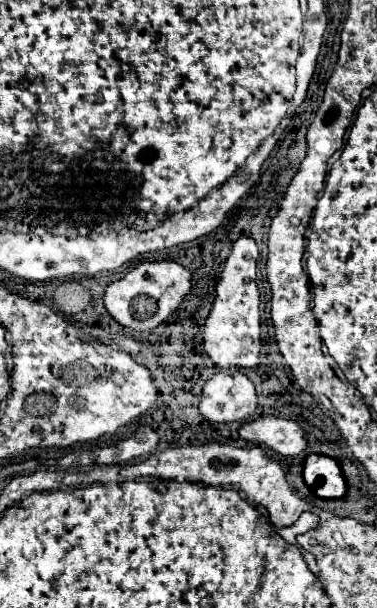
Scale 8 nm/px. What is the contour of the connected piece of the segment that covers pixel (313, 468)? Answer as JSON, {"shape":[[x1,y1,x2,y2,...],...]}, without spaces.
{"shape":[[309,455,303,469,305,483,321,499,343,499,347,495,347,479,339,461,327,455]]}

